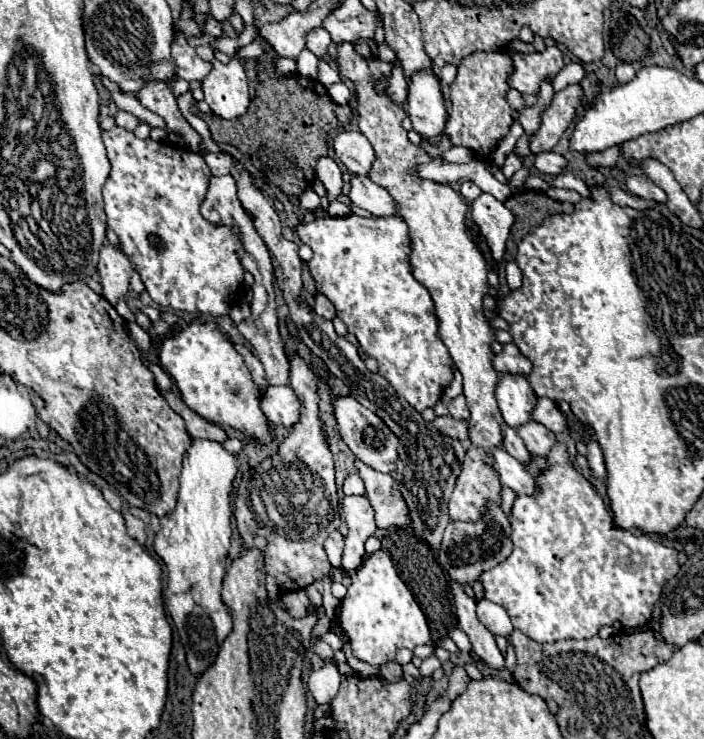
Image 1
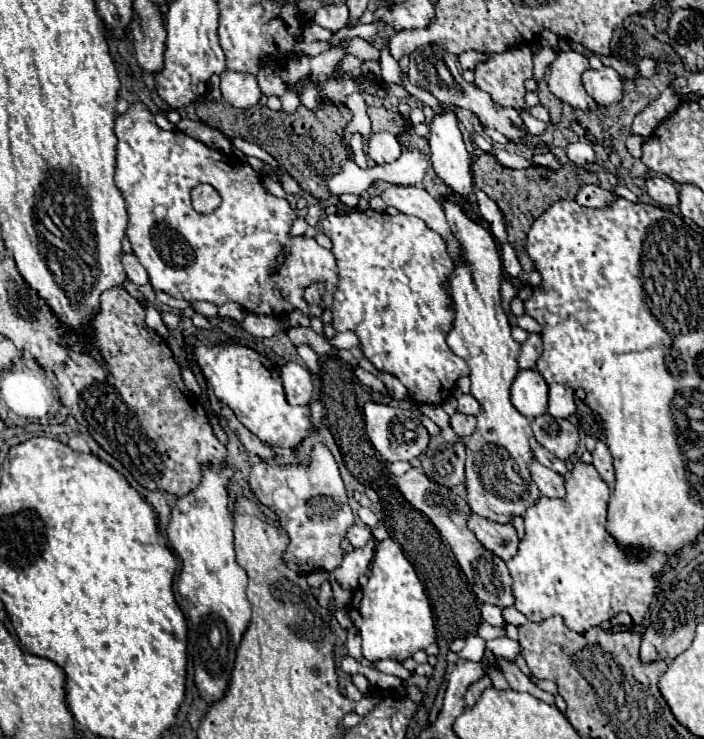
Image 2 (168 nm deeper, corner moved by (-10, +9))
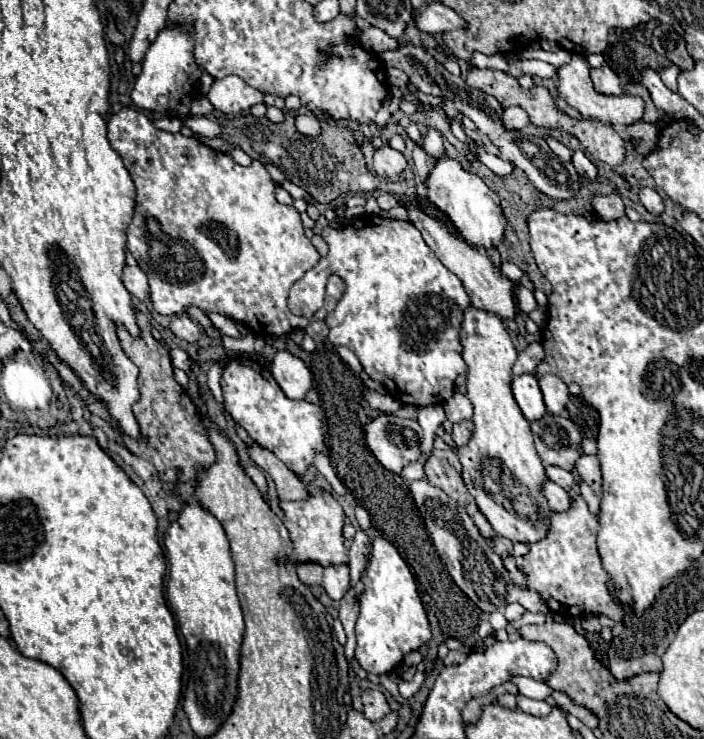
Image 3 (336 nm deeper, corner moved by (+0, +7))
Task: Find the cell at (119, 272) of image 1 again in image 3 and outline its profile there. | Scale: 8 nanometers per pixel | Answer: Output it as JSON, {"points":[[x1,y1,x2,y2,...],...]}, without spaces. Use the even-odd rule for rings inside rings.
{"points":[[135,265,135,267,125,267,123,271,123,285,127,287,127,291,131,295,135,295,137,299,145,301,149,297,149,283,147,283,147,275]]}

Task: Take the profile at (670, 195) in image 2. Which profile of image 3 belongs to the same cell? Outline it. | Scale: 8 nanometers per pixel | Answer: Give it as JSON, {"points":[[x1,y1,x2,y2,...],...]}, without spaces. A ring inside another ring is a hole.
{"points":[[643,187,643,189,639,191,639,201,643,203,643,207,645,207,651,215,661,215,663,209,665,209,663,199,661,199,659,193,657,193,655,189,651,189,651,187]]}

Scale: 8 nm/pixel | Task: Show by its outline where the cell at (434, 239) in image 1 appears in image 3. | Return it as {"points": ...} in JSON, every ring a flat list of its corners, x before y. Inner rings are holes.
{"points":[[475,307,465,311,461,345,463,361,469,367,467,397,475,407,473,439,465,447,455,447,463,465,463,481,497,535,507,537,513,543,537,543,549,535,549,515,553,515,553,509,545,495,541,495,547,475,535,451,529,421,521,415,511,391,511,369,517,351,513,349,511,337,501,319]]}

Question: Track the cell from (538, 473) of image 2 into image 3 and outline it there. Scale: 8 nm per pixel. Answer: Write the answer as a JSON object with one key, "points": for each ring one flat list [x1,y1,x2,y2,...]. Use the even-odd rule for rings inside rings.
{"points":[[547,481,545,487,543,487,543,493,545,493,545,497,547,497,553,511,569,511,571,497,563,487,555,485,553,481]]}

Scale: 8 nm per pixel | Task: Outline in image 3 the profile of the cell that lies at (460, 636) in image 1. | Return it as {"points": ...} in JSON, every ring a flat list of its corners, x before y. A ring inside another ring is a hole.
{"points":[[513,677,511,681,519,687,519,693,525,695,525,697,531,697,531,699,545,699,545,697,553,695,553,689,551,689,547,683,539,683,539,681,525,679,525,677]]}

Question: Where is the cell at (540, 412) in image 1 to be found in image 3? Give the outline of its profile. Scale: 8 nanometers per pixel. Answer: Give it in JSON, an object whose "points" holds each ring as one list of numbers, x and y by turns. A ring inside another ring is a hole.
{"points":[[543,375,539,379,539,387,543,391,543,397,545,397,545,405,547,405,547,411,549,413,561,413,569,401,569,389,565,385,565,381,557,375]]}

